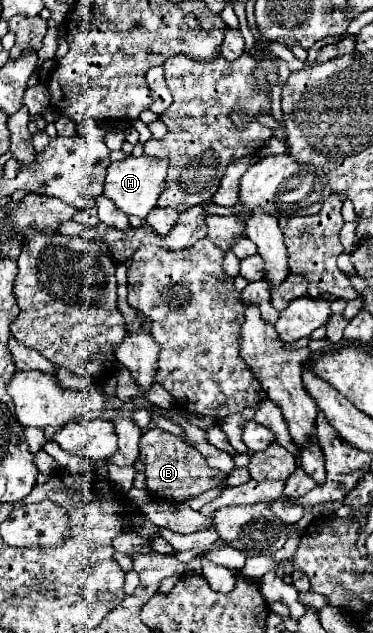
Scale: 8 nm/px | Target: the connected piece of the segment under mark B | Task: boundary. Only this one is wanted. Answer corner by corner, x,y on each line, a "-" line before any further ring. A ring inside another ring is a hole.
154,427
142,435
140,457
144,463
148,491
156,493
158,497
162,497
166,501
174,501
174,503
184,503
192,497
198,497
204,491
218,487
228,477
226,473
212,469
196,447
188,445
182,437
172,435
164,429
158,429
158,427

